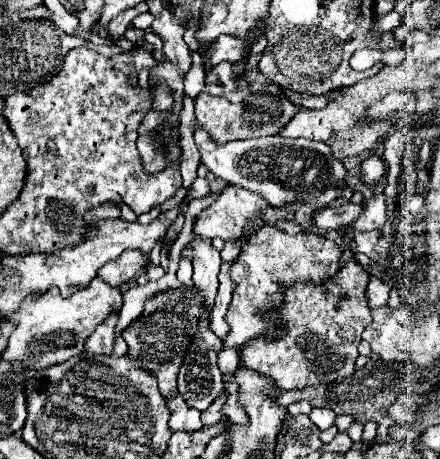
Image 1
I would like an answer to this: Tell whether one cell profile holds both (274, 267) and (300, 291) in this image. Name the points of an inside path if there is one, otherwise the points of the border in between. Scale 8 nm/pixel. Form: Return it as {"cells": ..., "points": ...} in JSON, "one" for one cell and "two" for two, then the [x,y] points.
{"cells":"two","points":[[272,319],[268,317],[268,313],[277,309],[282,304],[282,289],[302,279],[326,280],[326,277],[333,276],[343,265]]}

